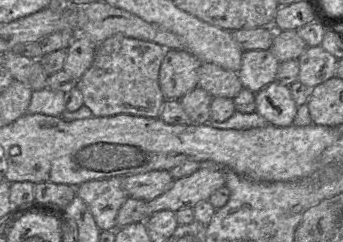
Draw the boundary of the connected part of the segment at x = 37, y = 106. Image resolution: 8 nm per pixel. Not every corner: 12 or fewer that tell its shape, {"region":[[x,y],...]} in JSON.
{"region":[[47,87],[30,93],[28,114],[77,120],[93,116],[85,105],[65,110],[65,92]]}

